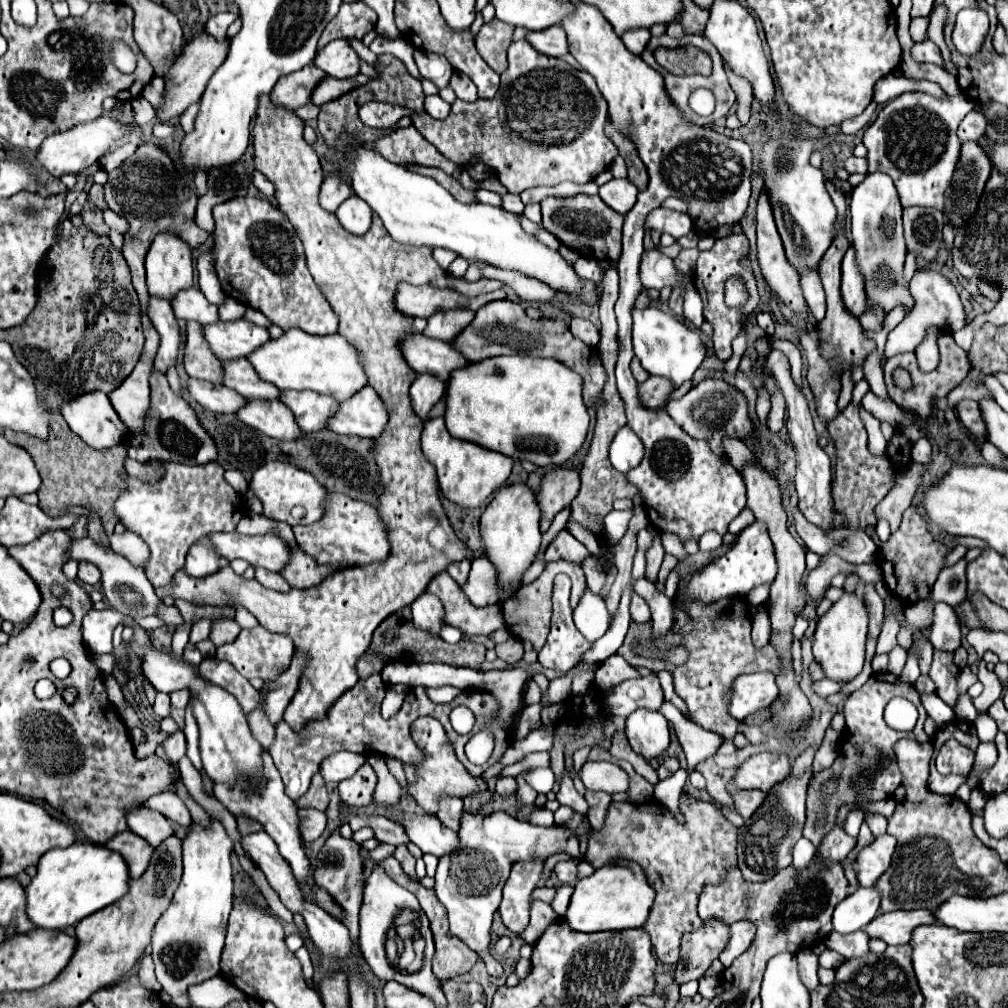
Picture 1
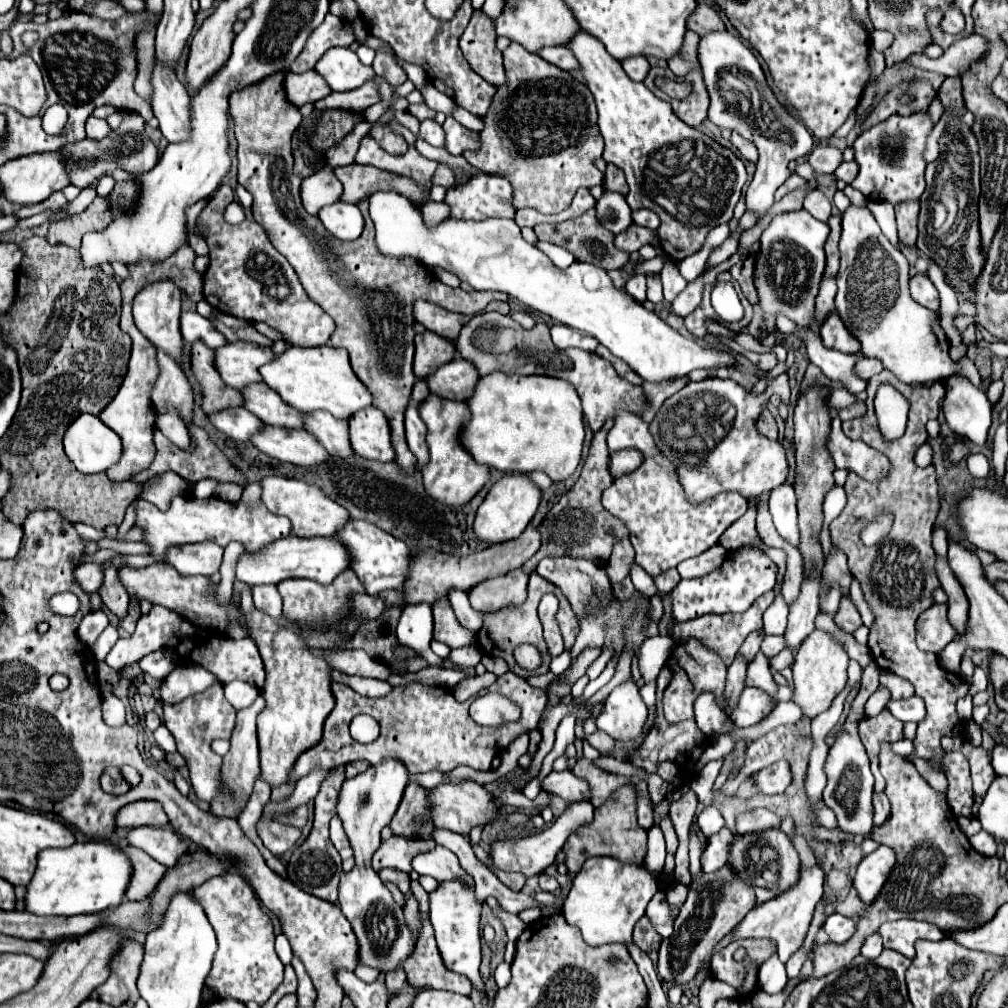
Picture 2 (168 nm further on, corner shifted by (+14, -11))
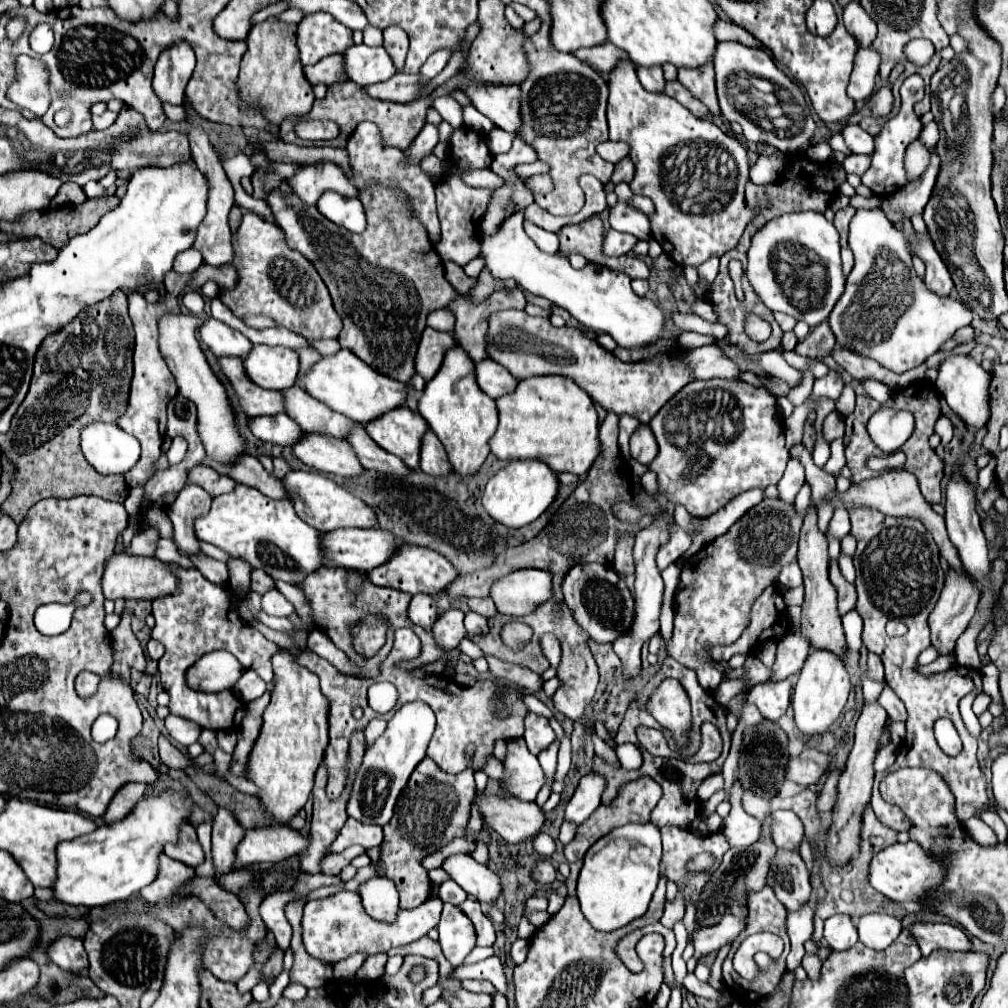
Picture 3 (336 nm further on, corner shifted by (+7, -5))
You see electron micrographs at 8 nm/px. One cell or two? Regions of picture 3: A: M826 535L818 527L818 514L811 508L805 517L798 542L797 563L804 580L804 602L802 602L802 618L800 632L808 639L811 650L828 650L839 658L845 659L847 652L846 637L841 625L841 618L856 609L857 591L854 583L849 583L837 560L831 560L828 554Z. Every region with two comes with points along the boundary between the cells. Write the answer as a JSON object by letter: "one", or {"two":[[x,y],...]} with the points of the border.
{"A":{"two":[[830,561],[828,579],[836,592],[836,608],[841,616]]}}

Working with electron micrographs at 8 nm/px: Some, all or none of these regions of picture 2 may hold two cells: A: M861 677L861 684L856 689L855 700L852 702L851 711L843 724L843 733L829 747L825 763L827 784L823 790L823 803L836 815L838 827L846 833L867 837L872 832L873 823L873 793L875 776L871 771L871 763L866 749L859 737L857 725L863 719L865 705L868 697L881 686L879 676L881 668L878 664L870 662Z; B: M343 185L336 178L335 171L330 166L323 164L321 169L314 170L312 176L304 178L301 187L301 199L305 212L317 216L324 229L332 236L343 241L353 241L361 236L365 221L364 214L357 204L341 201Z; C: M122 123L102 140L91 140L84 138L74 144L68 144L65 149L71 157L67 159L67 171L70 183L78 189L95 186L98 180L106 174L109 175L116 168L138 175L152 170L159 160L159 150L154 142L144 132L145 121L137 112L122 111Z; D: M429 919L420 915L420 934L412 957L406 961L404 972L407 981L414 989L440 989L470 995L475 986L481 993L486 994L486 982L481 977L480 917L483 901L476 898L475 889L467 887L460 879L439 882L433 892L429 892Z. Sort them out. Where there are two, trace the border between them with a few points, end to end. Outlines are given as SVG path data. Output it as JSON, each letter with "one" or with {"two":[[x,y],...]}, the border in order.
{"A":"one","B":{"two":[[340,201],[338,200],[323,207],[317,215]]},"C":"one","D":{"two":[[429,919],[442,962],[453,971],[462,973],[473,985]]}}

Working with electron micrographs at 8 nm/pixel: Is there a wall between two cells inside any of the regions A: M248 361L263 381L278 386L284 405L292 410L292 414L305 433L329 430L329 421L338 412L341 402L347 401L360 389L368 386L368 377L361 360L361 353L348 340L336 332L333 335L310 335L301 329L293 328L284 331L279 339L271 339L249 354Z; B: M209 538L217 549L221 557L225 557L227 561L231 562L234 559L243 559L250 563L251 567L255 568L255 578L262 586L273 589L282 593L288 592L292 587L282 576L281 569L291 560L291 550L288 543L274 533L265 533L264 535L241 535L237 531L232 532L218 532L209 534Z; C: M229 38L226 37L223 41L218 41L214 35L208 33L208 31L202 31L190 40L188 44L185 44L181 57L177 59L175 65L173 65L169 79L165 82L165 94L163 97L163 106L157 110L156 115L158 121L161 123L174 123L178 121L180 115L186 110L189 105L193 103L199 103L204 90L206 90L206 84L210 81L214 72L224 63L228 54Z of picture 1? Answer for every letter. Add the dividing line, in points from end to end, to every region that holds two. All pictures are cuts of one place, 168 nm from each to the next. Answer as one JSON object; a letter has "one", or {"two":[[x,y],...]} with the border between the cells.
{"A":{"two":[[280,391],[287,389],[309,389],[322,394],[328,394],[340,402]]},"B":{"two":[[255,568],[262,567],[280,572]]},"C":"one"}

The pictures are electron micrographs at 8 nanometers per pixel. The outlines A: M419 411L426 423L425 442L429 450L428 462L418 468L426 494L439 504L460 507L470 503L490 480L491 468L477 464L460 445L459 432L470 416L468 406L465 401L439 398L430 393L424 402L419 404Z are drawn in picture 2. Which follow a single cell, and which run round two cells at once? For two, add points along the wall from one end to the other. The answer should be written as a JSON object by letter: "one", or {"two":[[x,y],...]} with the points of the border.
{"A":"one"}

